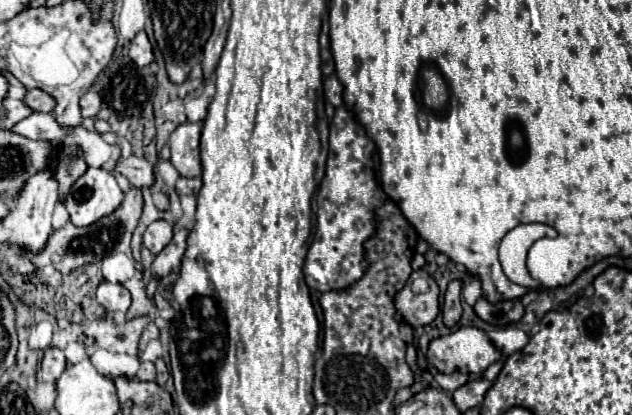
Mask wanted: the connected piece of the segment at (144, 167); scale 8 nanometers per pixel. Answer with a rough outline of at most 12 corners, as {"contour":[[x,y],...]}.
{"contour":[[136,155],[116,161],[116,173],[144,189],[154,183],[152,165]]}

